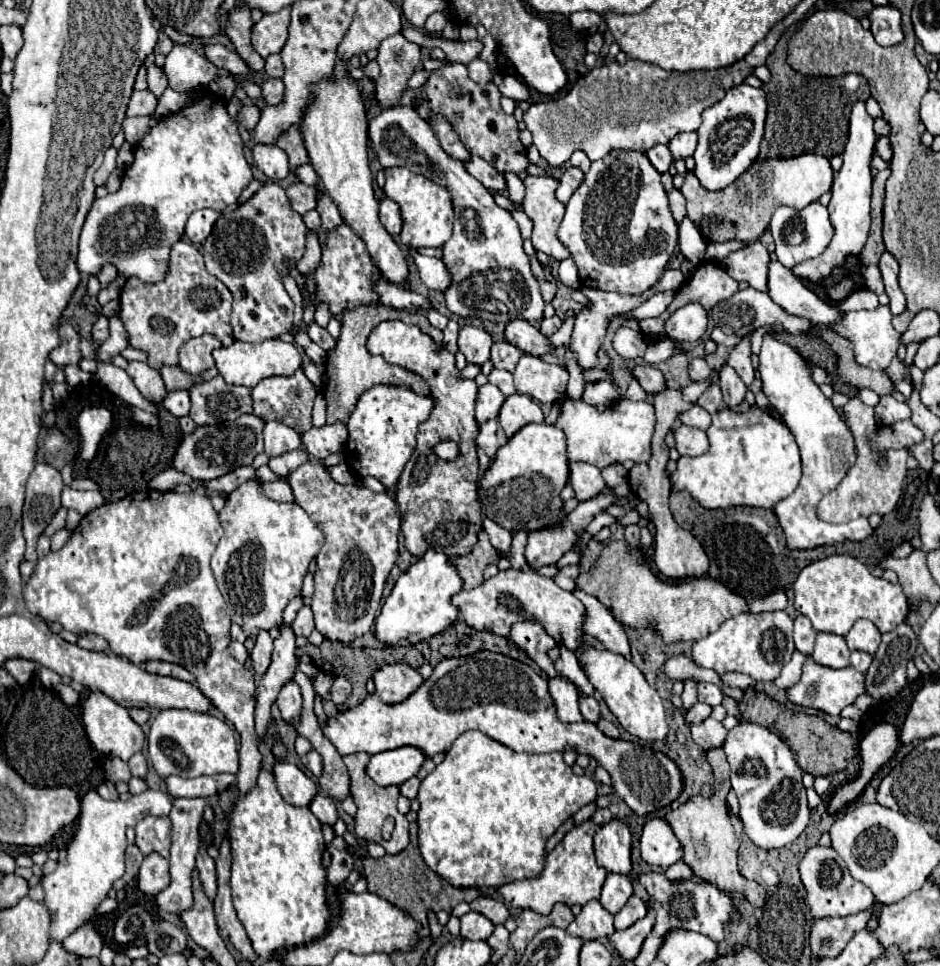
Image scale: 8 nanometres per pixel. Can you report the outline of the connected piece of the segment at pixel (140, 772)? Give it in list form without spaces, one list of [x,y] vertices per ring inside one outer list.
[[[135,753],[129,759],[129,769],[131,769],[133,777],[139,777],[139,779],[147,777],[147,759],[143,757],[143,753]]]

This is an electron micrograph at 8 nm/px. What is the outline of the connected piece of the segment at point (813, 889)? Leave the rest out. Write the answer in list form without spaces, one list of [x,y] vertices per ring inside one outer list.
[[[821,845],[811,847],[799,863],[799,873],[807,891],[807,905],[815,919],[855,915],[867,911],[875,901],[871,889],[849,875],[845,861],[841,861],[841,857],[831,847],[821,847]]]

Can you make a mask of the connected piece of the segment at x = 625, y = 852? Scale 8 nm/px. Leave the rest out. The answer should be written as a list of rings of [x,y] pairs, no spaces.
[[[611,819],[603,823],[593,837],[595,857],[601,867],[609,873],[629,875],[631,871],[631,831],[621,819]]]

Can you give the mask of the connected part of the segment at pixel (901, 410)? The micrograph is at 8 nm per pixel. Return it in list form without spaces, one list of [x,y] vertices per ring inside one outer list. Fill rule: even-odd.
[[[887,395],[879,401],[879,405],[875,407],[875,419],[877,423],[881,425],[887,425],[887,423],[897,423],[897,421],[903,421],[903,419],[909,419],[911,417],[911,409],[907,403],[899,403],[893,395]]]

